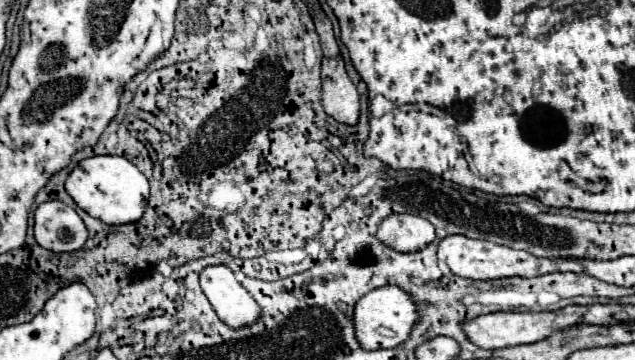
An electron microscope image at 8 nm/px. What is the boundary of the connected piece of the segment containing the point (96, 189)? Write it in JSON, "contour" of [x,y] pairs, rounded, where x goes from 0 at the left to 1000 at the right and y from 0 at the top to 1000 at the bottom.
{"contour":[[[142,433],[129,444],[104,494],[104,533],[117,561],[145,606],[164,622],[202,622],[217,617],[233,567],[233,500],[230,489],[195,433]]]}

